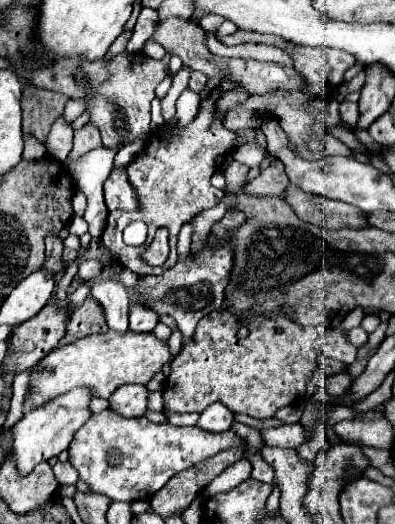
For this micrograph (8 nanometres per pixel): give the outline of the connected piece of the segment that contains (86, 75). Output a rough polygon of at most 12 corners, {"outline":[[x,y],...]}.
{"outline":[[62,57],[36,87],[80,99],[104,147],[150,133],[166,65]]}

